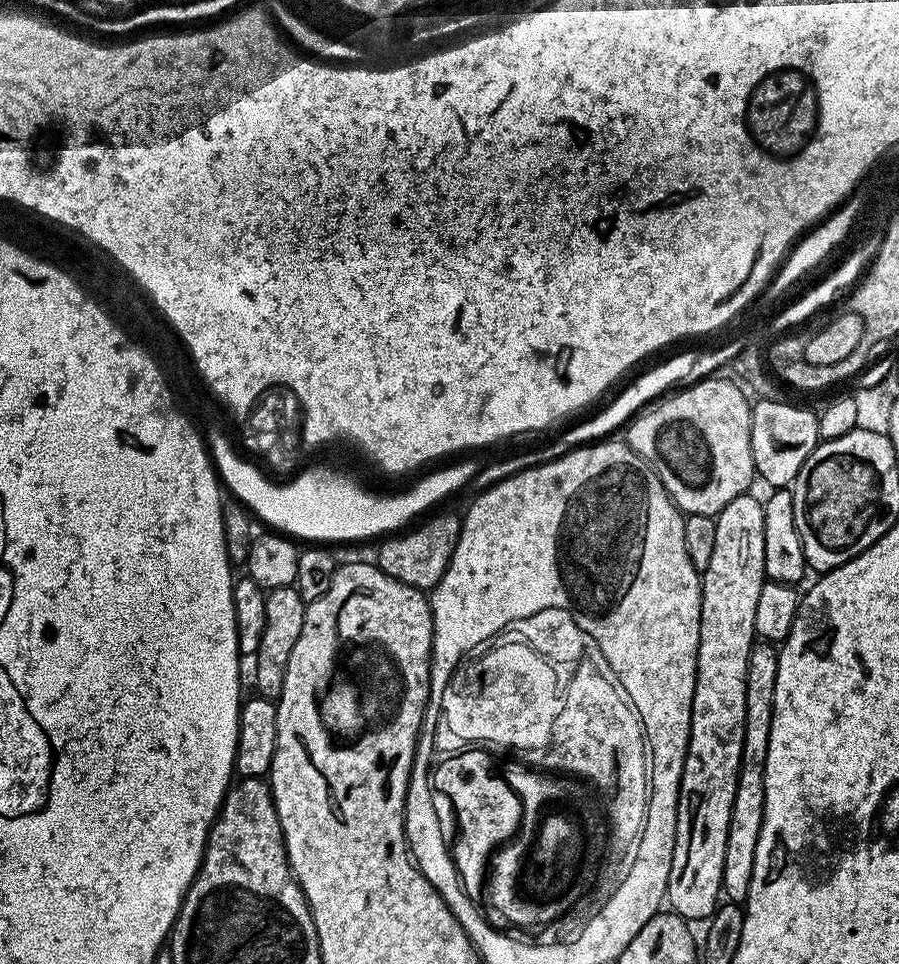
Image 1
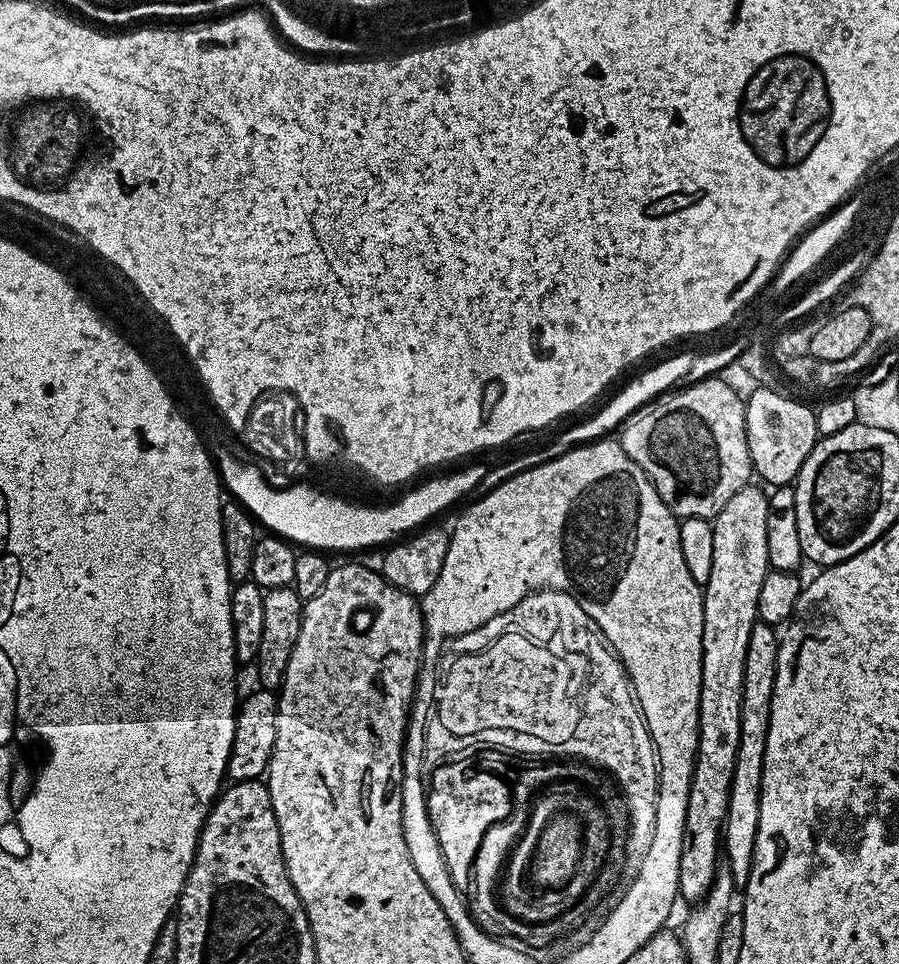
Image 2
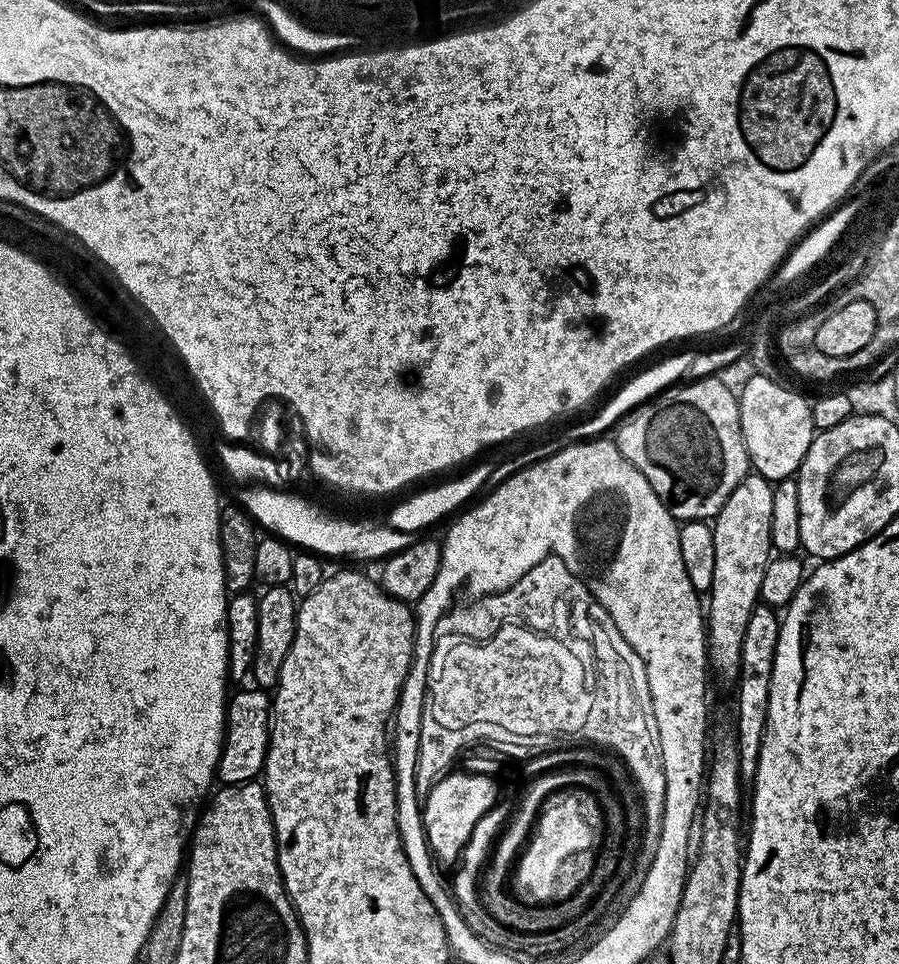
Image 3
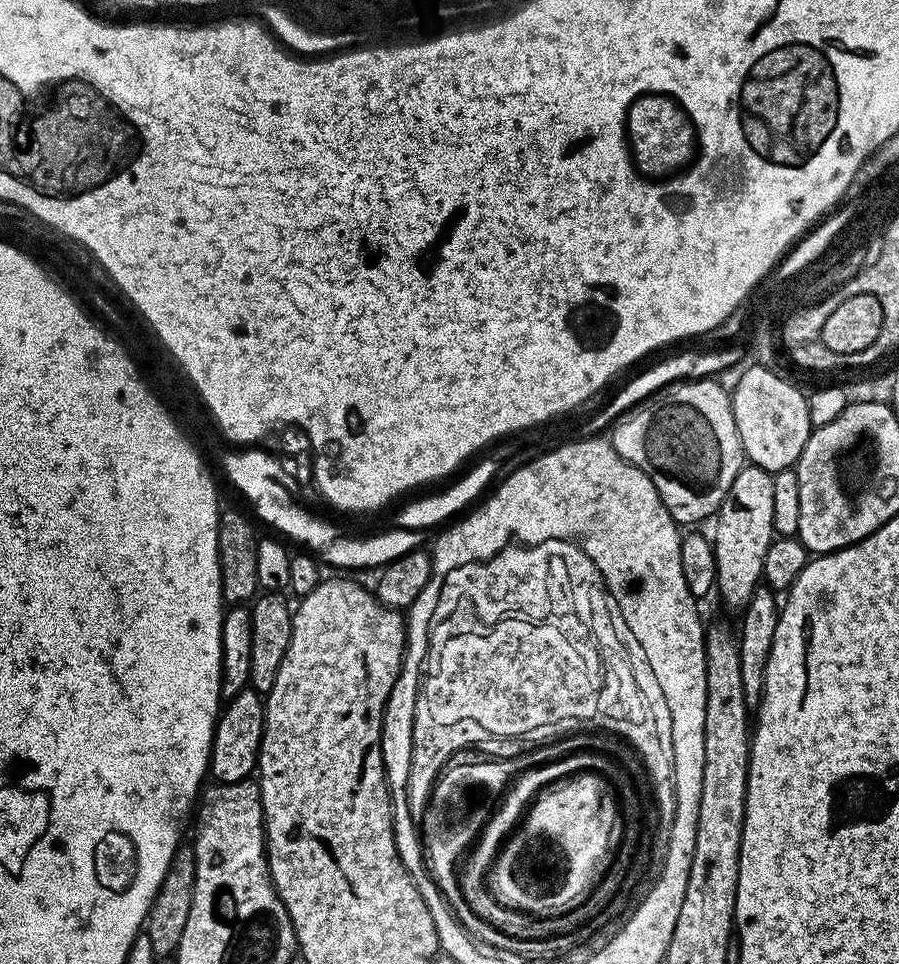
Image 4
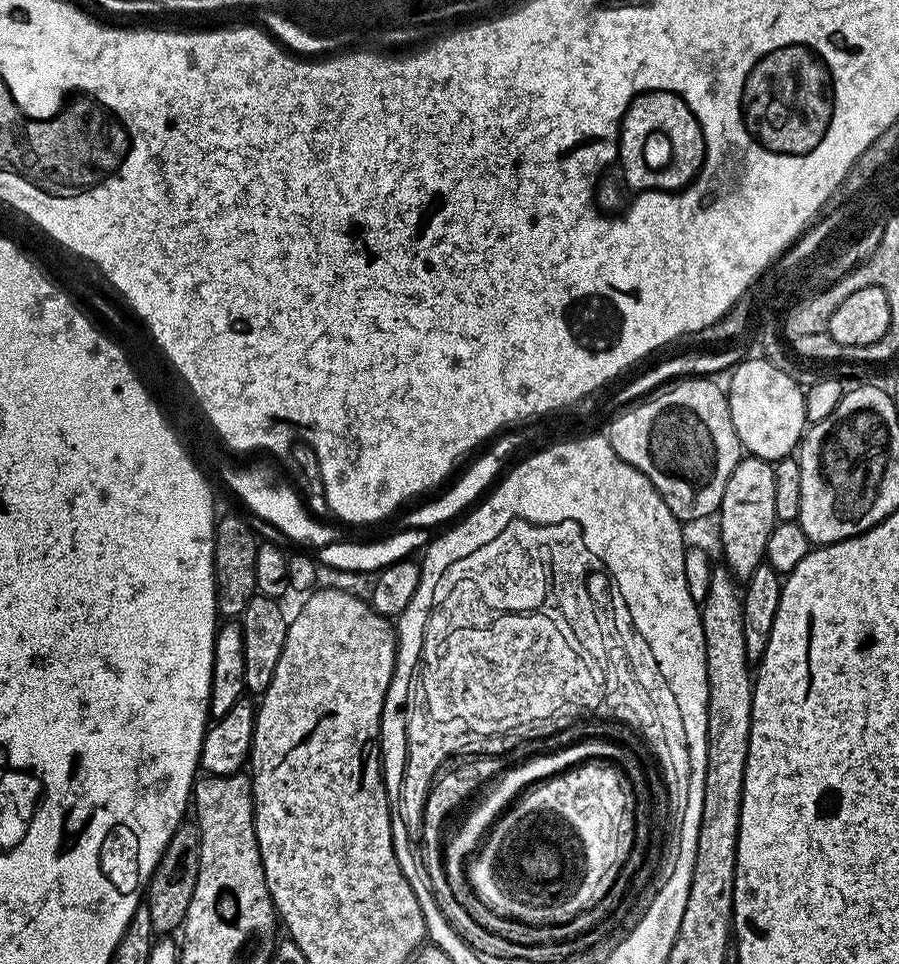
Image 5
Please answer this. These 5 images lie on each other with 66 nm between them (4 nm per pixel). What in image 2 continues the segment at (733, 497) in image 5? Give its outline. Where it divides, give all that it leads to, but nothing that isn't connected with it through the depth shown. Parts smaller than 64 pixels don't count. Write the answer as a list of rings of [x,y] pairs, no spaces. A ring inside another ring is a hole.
[[[746,486],[726,502],[726,506],[711,521],[714,538],[713,565],[709,580],[702,585],[704,617],[702,618],[702,690],[700,691],[700,741],[696,751],[696,765],[690,782],[688,813],[684,823],[684,849],[675,882],[679,895],[691,902],[704,899],[712,885],[718,867],[718,853],[722,848],[722,821],[728,809],[728,787],[732,781],[734,762],[738,754],[740,719],[742,718],[742,674],[746,662],[746,641],[750,630],[758,623],[758,593],[769,572],[766,522],[768,521],[769,493],[763,487]]]

